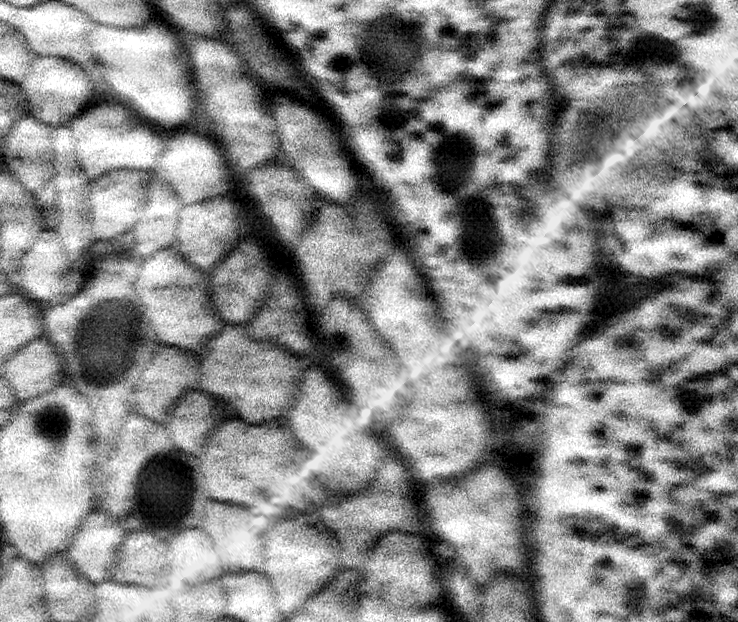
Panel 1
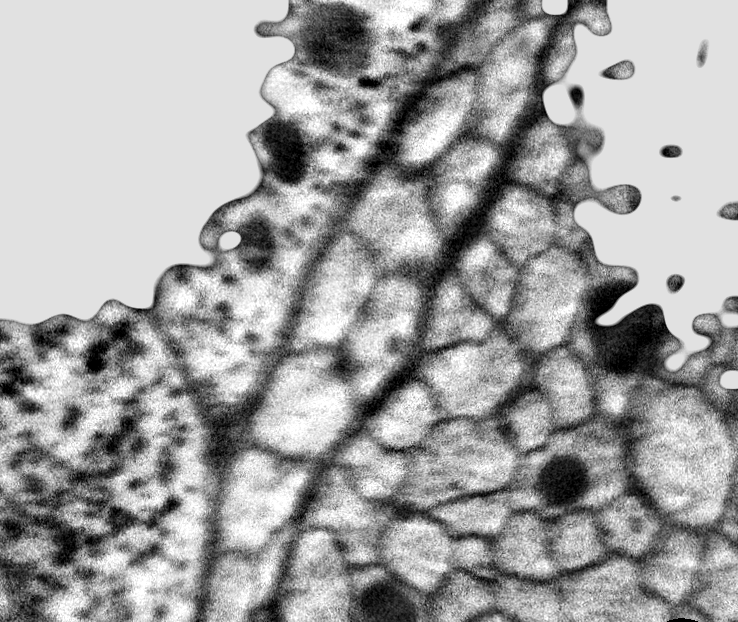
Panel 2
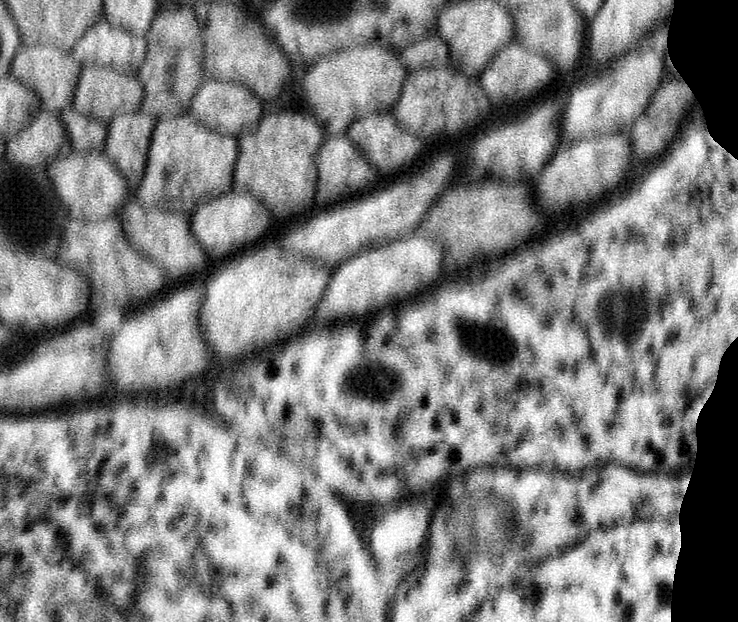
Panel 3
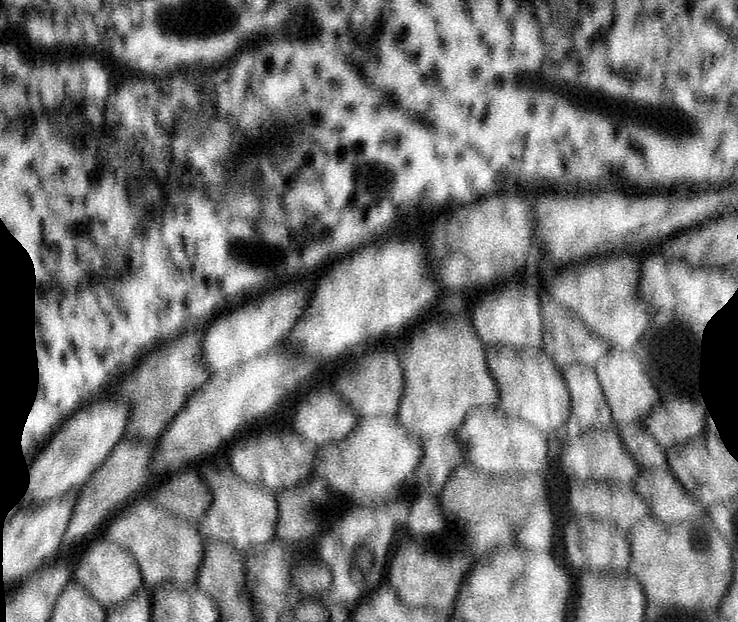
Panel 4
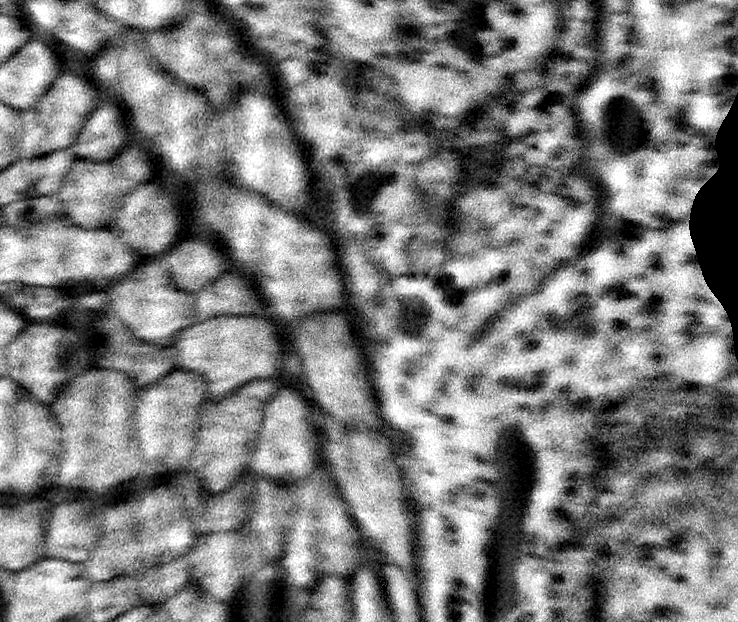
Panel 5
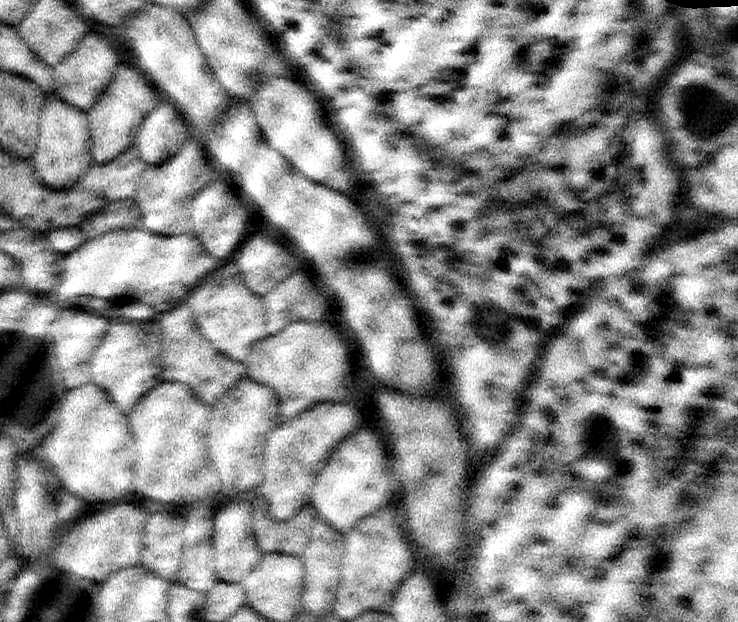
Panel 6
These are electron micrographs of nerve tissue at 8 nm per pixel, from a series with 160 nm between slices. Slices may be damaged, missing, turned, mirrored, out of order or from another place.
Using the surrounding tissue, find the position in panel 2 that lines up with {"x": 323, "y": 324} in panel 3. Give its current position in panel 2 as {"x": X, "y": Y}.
{"x": 302, "y": 319}

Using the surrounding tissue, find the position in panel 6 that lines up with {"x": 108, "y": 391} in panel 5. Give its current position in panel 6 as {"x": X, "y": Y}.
{"x": 177, "y": 397}

